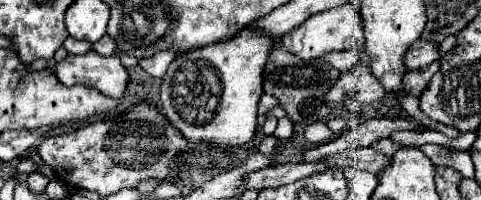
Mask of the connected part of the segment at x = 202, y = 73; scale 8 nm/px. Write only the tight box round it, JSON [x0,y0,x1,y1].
[161,32,273,152]

